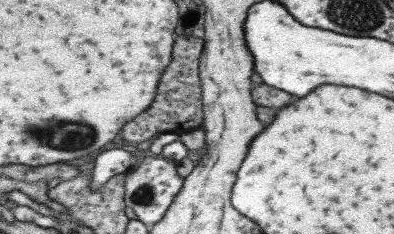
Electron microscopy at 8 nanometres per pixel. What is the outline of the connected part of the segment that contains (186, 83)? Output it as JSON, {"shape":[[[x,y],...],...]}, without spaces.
{"shape":[[[183,35],[176,37],[175,56],[169,67],[169,72],[173,78],[171,80],[163,80],[163,84],[159,84],[159,96],[157,102],[141,116],[135,118],[133,122],[129,122],[123,128],[122,138],[128,142],[140,144],[140,147],[149,143],[152,136],[162,133],[184,133],[189,130],[197,130],[204,127],[204,102],[202,78],[200,77],[200,63],[202,62],[203,51],[206,42],[203,38],[195,36]]]}

